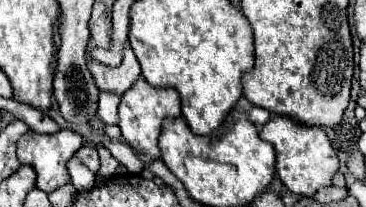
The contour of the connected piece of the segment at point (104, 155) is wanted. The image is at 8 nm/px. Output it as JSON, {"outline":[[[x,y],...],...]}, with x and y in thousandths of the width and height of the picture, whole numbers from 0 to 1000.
{"outline":[[[270,710],[265,729],[270,729],[270,758],[276,758],[276,807],[270,807],[270,826],[265,826],[265,855],[292,865],[292,855],[303,855],[303,845],[320,826],[325,778],[320,778],[320,768],[298,739],[298,720],[287,720],[287,710]]]}

